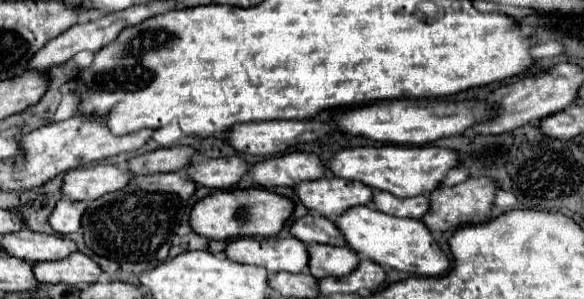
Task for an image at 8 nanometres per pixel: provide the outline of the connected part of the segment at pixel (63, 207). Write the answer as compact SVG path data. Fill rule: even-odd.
M61 199L49 219L51 227L61 233L61 235L71 235L81 227L81 219L85 213L87 205L83 201L69 201Z

